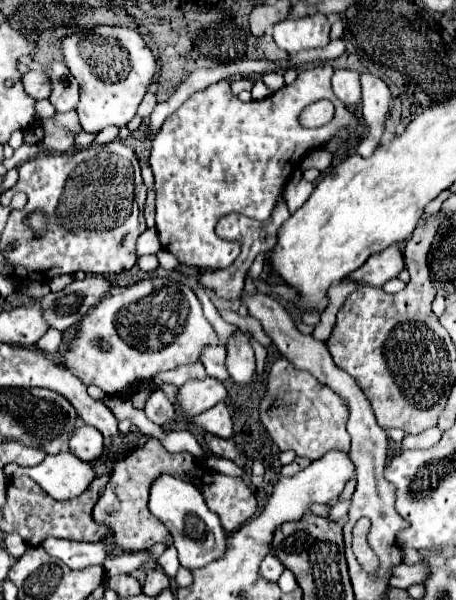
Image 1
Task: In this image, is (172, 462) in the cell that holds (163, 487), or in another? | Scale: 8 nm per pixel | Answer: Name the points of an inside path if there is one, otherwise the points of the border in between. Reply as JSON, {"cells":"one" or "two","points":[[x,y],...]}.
{"cells":"two","points":[[167,527],[148,508],[152,484],[159,477],[167,474],[183,478],[185,481],[195,485],[201,492],[201,495],[203,495]]}

